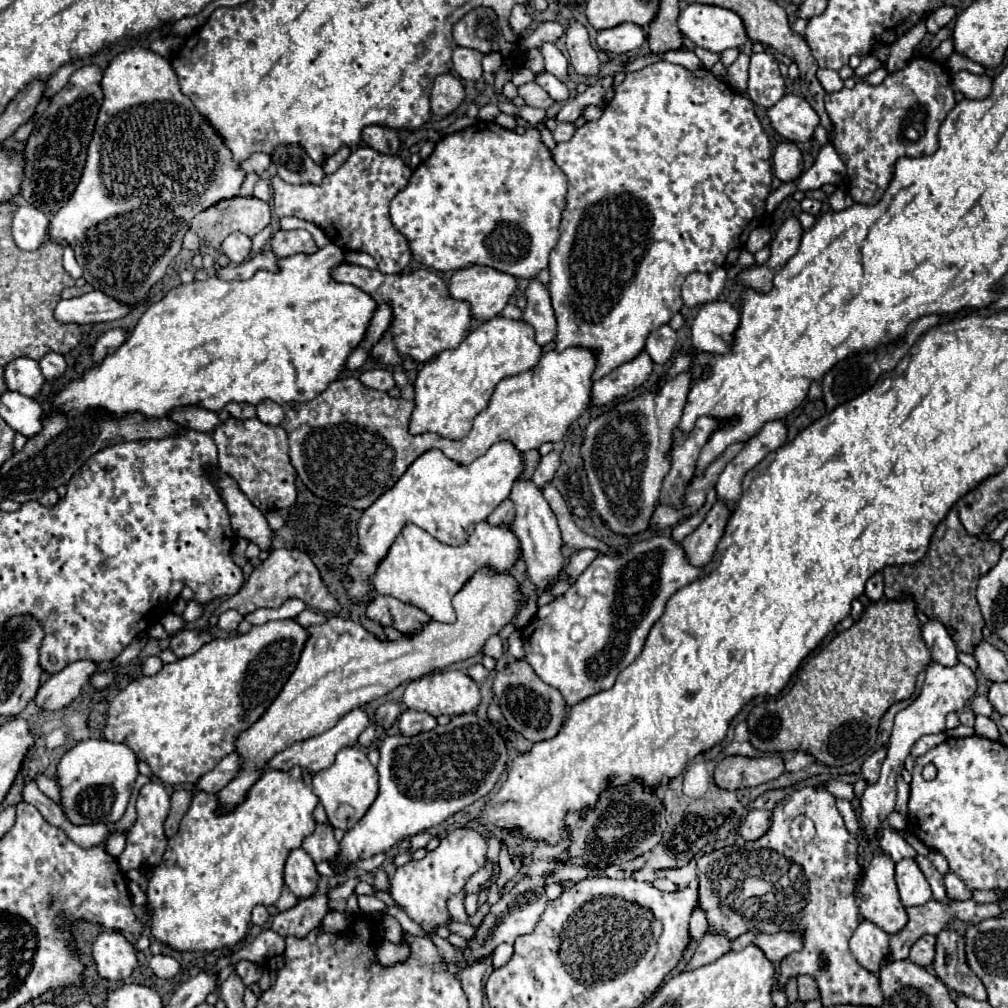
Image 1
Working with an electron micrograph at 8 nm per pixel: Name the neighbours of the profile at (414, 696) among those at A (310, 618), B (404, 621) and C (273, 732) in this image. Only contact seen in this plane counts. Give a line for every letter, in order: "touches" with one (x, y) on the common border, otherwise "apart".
A: apart
B: apart
C: touches (427, 674)

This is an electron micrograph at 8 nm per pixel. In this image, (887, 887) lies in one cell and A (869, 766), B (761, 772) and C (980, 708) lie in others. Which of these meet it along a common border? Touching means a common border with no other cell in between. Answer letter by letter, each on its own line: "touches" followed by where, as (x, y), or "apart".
A: apart
B: apart
C: apart

